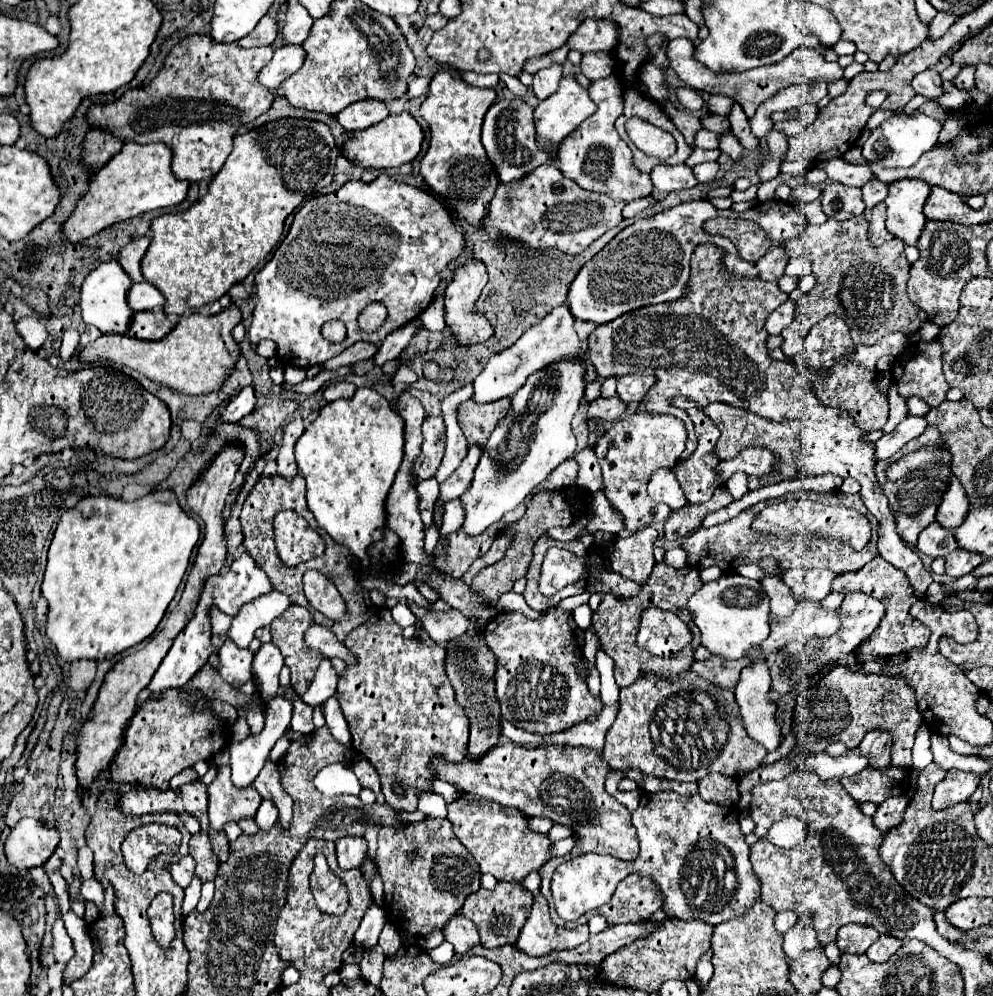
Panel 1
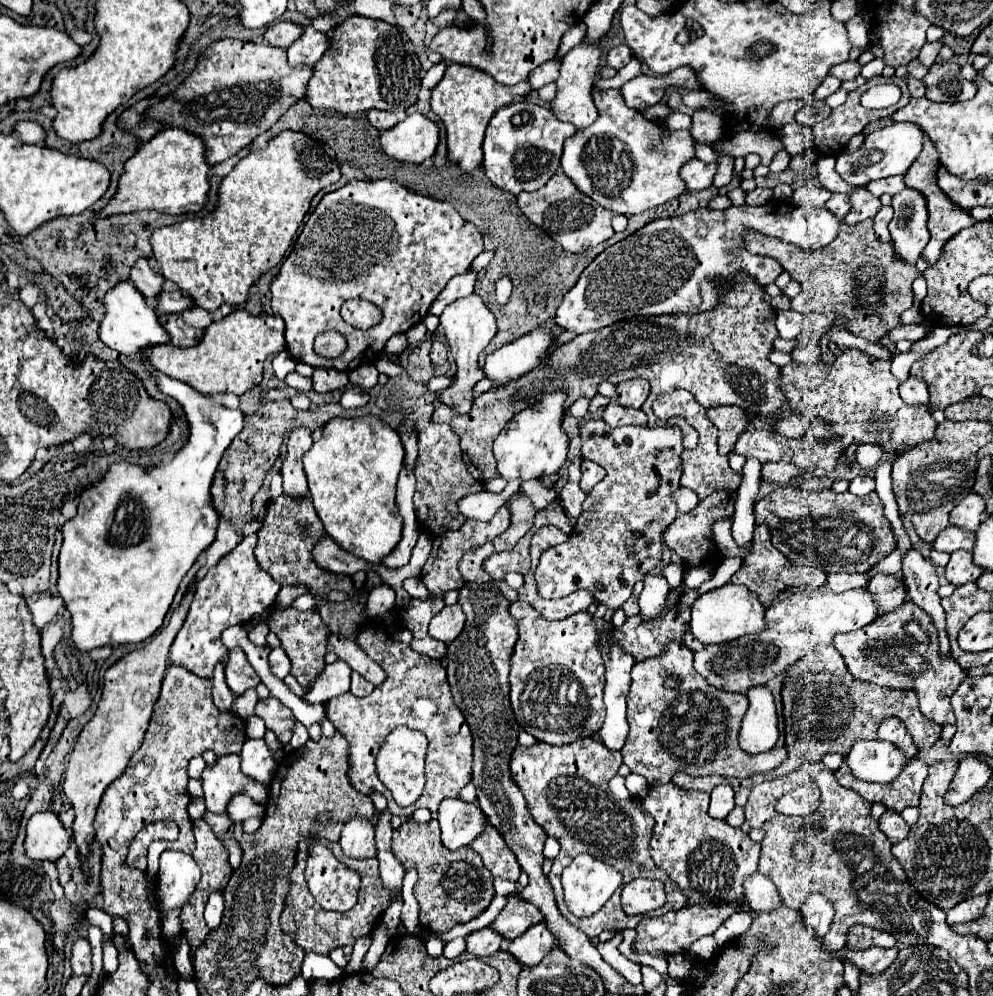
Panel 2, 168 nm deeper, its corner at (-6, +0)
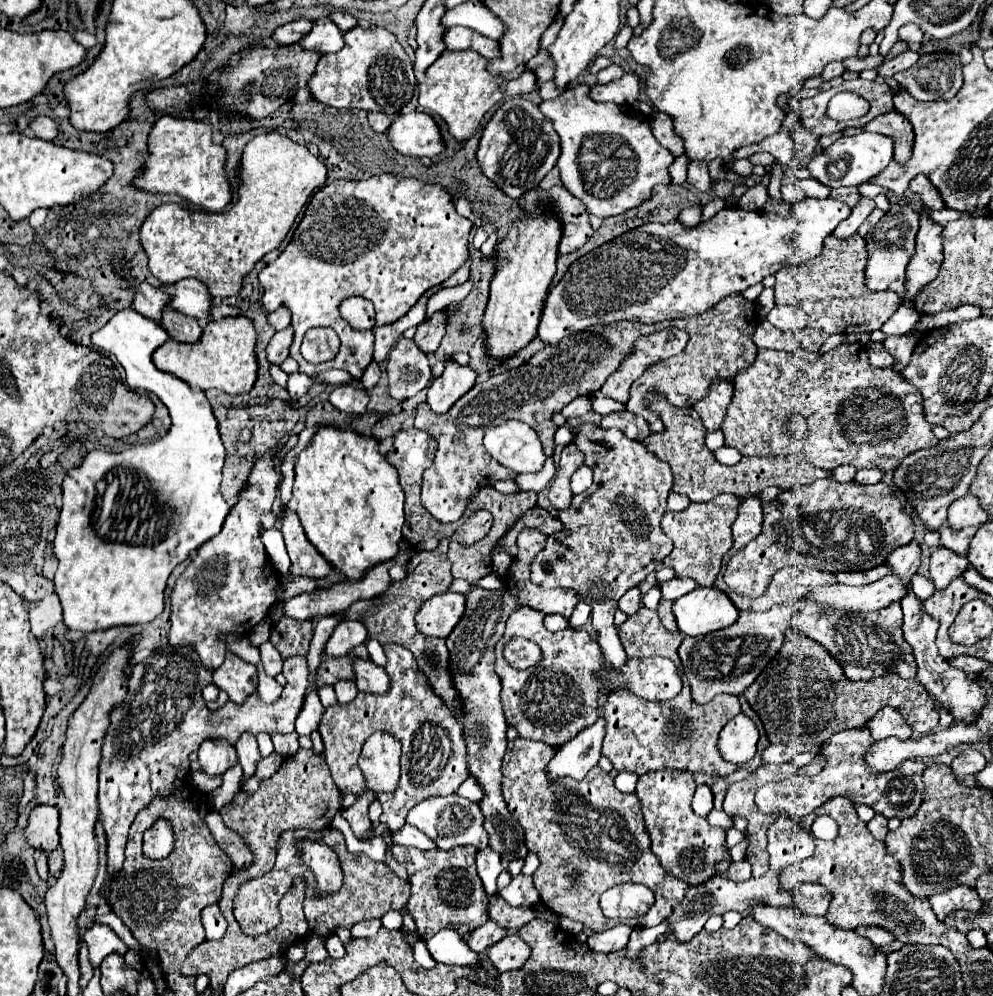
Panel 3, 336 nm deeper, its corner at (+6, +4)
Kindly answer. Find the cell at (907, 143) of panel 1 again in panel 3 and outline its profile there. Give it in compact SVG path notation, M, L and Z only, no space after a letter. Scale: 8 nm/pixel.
M860 132L860 134L848 136L848 138L842 136L830 148L816 154L810 160L808 170L810 170L812 178L816 178L818 182L822 182L822 184L826 184L830 188L856 186L856 184L868 182L870 178L878 176L890 164L892 154L894 154L894 142L892 142L890 136L874 134L874 132Z

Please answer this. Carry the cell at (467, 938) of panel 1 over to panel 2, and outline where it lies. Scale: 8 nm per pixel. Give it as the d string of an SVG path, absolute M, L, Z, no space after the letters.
M484 928L480 932L466 936L466 942L468 942L468 952L472 952L476 956L490 956L502 948L504 938L498 932L494 932L492 928Z

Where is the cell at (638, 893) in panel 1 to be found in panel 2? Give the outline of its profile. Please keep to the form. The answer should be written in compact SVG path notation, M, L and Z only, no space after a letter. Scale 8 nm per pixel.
M582 738L566 746L550 746L544 742L536 742L530 748L518 746L510 762L512 778L520 786L534 822L544 828L546 836L552 836L560 842L560 854L554 858L552 870L548 874L548 880L556 894L558 910L568 918L572 926L582 930L588 938L598 936L602 930L622 932L626 928L634 928L642 918L626 916L618 908L620 890L612 894L612 898L606 902L602 910L588 918L578 918L566 908L560 874L582 852L594 856L596 860L602 860L604 864L614 866L622 874L624 884L634 878L658 878L666 888L668 902L664 908L656 910L656 914L680 910L688 904L682 890L668 878L666 872L662 872L662 868L654 864L650 856L650 836L652 836L654 818L642 808L642 800L638 798L616 800L608 790L608 782L610 778L616 776L620 764L622 764L622 754L608 752L596 738Z

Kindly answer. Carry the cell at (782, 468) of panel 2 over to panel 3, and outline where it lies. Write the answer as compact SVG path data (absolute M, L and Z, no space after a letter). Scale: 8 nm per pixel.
M658 392L648 394L648 408L656 412L662 422L666 424L664 434L652 434L648 440L650 452L654 452L658 458L666 460L672 466L674 474L674 492L686 494L692 502L708 502L716 494L728 492L738 498L744 496L758 496L764 488L768 486L780 486L780 488L792 488L792 486L802 486L810 484L818 478L828 478L830 472L822 468L814 468L806 458L802 456L782 456L782 458L750 458L744 456L738 464L734 466L724 466L720 464L714 454L706 448L704 436L706 428L694 408L678 408L666 400L666 396Z

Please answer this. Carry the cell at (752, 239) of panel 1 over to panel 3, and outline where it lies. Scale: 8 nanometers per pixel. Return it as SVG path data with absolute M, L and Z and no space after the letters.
M830 234L824 240L820 256L800 266L784 266L776 272L776 304L794 304L808 314L806 328L796 334L796 340L806 352L818 352L832 334L880 330L882 324L898 310L900 298L894 292L872 292L866 288L866 260L868 250L860 234L852 234L844 240Z

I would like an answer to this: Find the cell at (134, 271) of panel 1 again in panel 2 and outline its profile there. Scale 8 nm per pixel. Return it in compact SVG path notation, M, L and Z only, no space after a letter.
M138 260L136 266L130 272L130 282L134 284L134 288L150 302L158 296L158 292L162 292L162 284L164 278L160 278L158 274L152 272L152 268L148 266L148 260Z

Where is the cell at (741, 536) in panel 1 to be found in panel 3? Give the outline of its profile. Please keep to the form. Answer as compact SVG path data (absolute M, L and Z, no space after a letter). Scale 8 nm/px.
M816 480L814 484L796 486L794 490L780 492L774 500L762 502L764 508L764 528L760 536L749 542L728 562L724 573L724 581L730 590L742 596L760 596L770 576L784 566L812 566L814 570L824 572L854 572L854 570L870 570L874 566L884 564L890 550L904 546L914 536L914 524L910 516L906 516L902 502L894 496L894 488L884 482L864 486L856 482L838 484L834 480Z

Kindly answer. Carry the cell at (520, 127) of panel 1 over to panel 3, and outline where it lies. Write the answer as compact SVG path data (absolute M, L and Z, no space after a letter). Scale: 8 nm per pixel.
M520 96L508 98L490 118L482 130L482 138L476 150L476 160L484 172L504 194L520 198L526 190L532 190L554 168L558 160L560 144L550 118L538 112L538 104Z

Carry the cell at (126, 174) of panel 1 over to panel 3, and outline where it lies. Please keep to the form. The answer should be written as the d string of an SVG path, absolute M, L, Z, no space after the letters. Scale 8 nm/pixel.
M162 116L148 134L148 156L132 186L148 194L178 194L194 206L218 212L232 198L224 176L224 158L226 150L214 144L208 122Z

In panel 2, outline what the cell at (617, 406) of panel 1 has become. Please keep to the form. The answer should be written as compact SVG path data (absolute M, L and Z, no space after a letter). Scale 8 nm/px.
M608 404L602 412L602 420L610 426L626 426L626 424L638 424L638 426L646 426L646 414L642 410L634 410L634 408L626 408L620 404Z

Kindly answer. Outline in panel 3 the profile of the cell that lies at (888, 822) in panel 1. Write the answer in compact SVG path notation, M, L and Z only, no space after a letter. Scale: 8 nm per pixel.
M876 814L870 822L868 822L868 830L872 832L872 836L876 840L884 840L888 834L888 818L884 818L882 814Z

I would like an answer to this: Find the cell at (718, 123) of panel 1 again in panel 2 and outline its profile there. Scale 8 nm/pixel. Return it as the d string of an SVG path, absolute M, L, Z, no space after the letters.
M696 110L692 114L692 126L690 136L698 144L714 144L724 136L724 118L714 116L706 110Z

